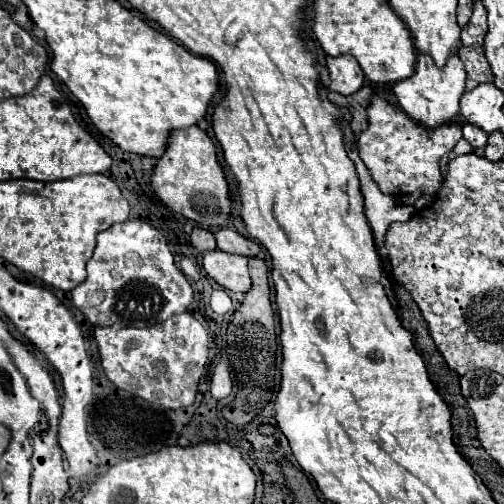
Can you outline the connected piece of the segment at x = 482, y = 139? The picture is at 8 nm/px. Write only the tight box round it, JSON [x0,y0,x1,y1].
[462,123,488,149]

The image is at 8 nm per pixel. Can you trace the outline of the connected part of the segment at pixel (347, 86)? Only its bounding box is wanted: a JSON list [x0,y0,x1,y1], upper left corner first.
[326,55,364,95]

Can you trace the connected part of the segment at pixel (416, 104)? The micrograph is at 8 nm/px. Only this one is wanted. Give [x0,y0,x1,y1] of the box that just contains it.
[392,55,466,127]

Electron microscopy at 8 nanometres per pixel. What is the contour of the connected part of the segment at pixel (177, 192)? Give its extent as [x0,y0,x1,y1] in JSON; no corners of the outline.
[150,125,232,231]

